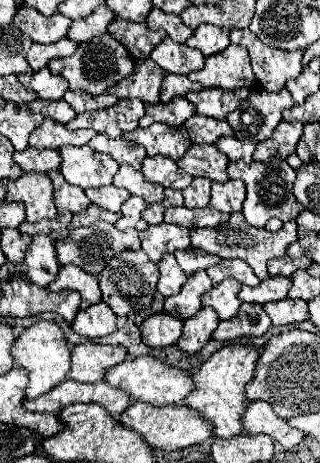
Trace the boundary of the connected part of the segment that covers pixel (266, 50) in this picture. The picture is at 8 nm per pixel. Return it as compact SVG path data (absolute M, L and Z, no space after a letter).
M232 29L230 41L248 49L252 59L254 75L262 89L280 91L286 85L286 79L298 77L302 71L300 59L302 51L282 51L270 45L264 45L250 29Z

